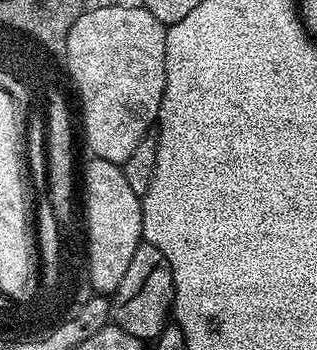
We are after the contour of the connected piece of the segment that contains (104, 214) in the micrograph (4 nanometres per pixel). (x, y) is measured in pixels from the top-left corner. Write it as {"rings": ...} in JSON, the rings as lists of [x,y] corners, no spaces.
{"rings":[[[89,159],[84,168],[84,196],[82,202],[88,207],[89,228],[92,235],[92,284],[96,294],[111,294],[130,267],[134,250],[142,243],[144,209],[141,197],[130,190],[121,165],[105,160]]]}

